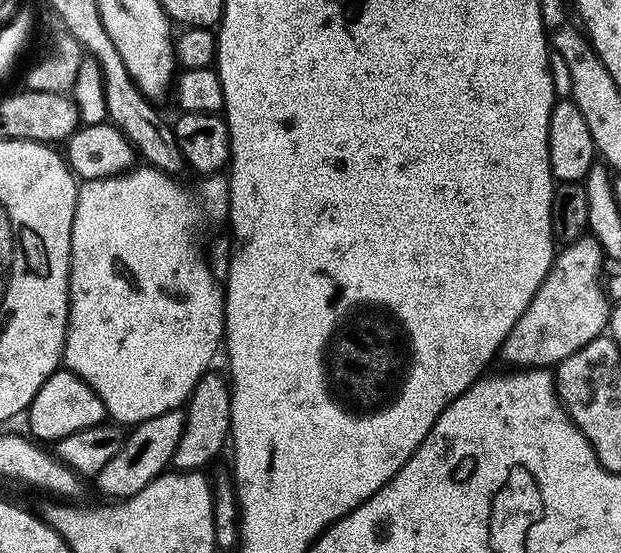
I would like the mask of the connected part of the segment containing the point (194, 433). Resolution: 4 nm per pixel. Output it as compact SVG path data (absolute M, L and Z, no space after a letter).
M209 370L204 373L203 378L194 386L192 395L186 401L186 411L184 412L184 433L182 438L178 438L178 450L174 450L174 458L171 467L182 472L194 472L207 469L207 464L219 454L225 451L230 440L232 430L232 394L230 384L216 373L216 370Z

